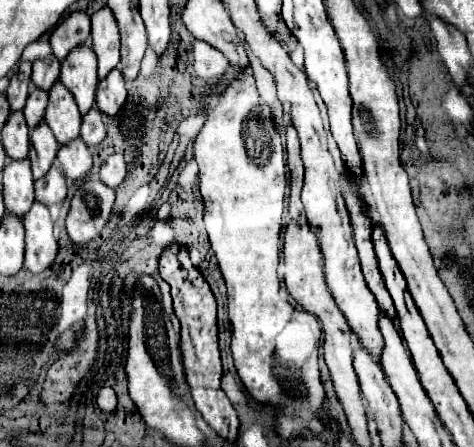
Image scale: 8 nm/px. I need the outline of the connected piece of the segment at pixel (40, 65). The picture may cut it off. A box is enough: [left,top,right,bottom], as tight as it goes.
[32,59,60,89]

